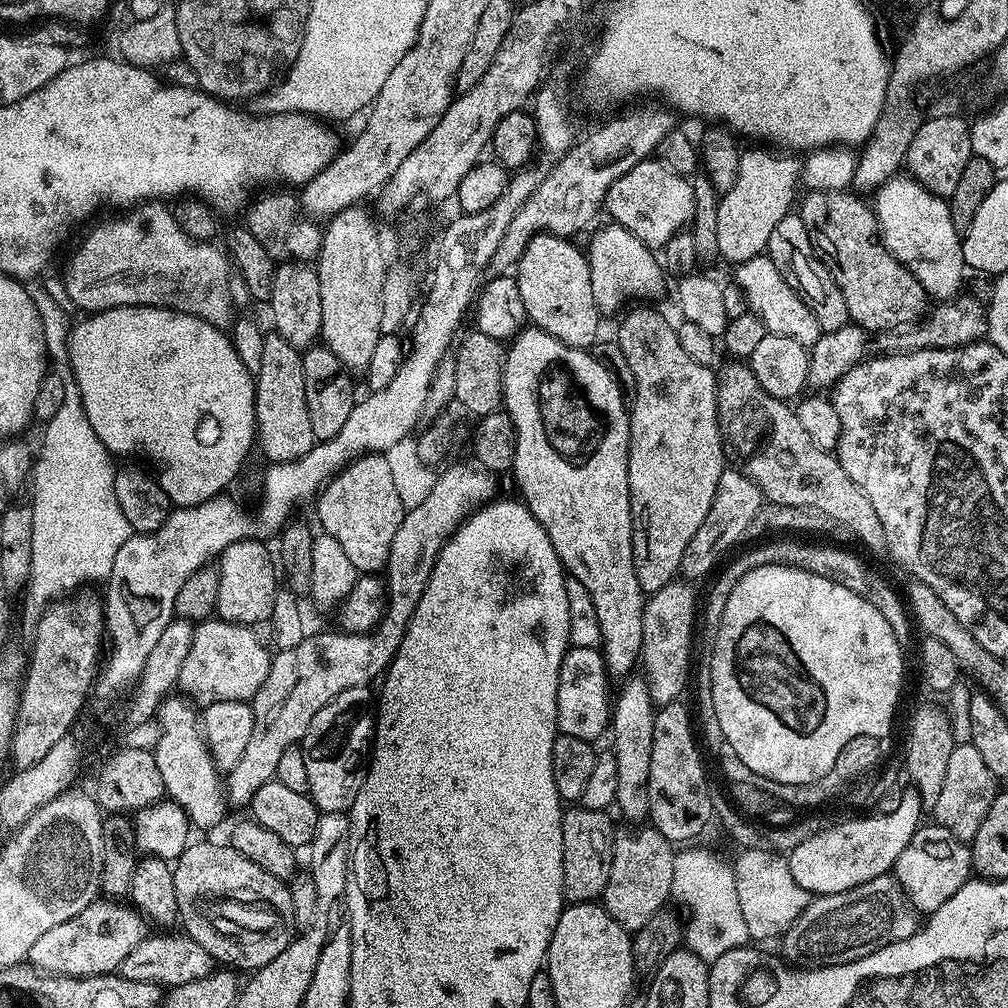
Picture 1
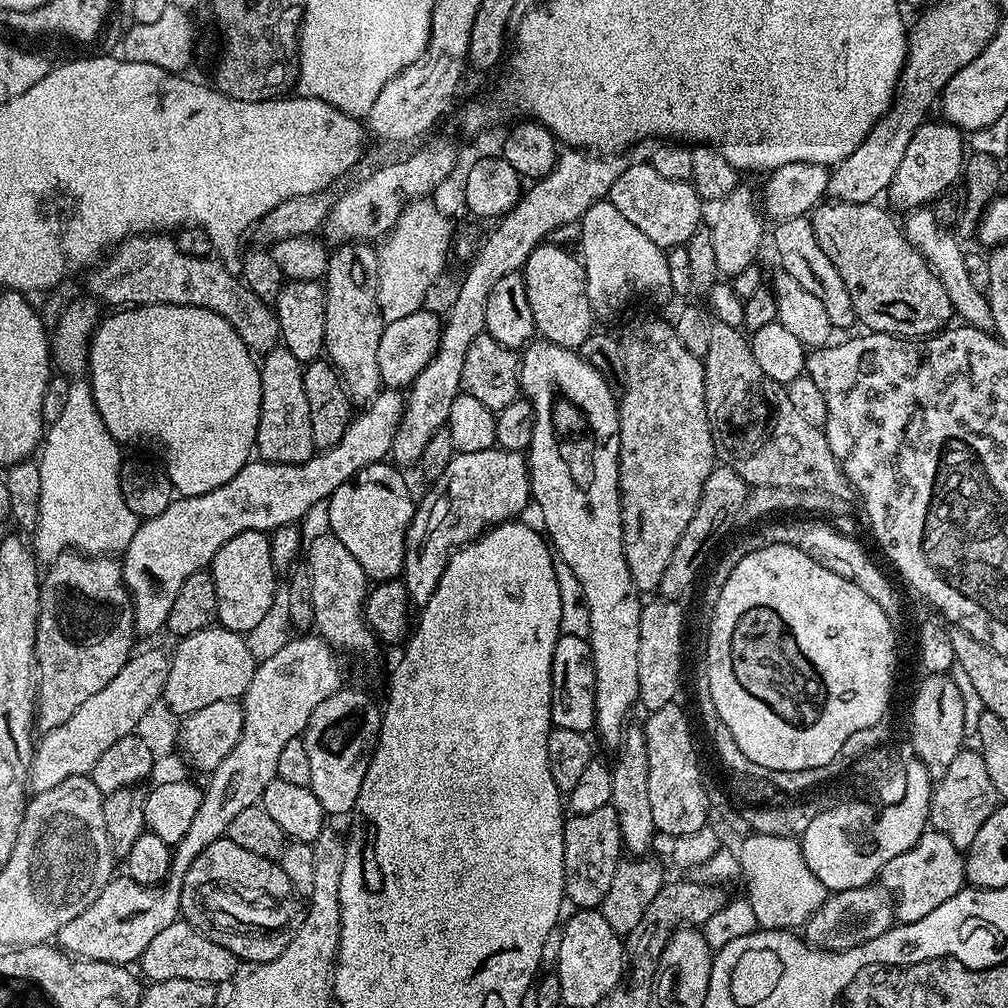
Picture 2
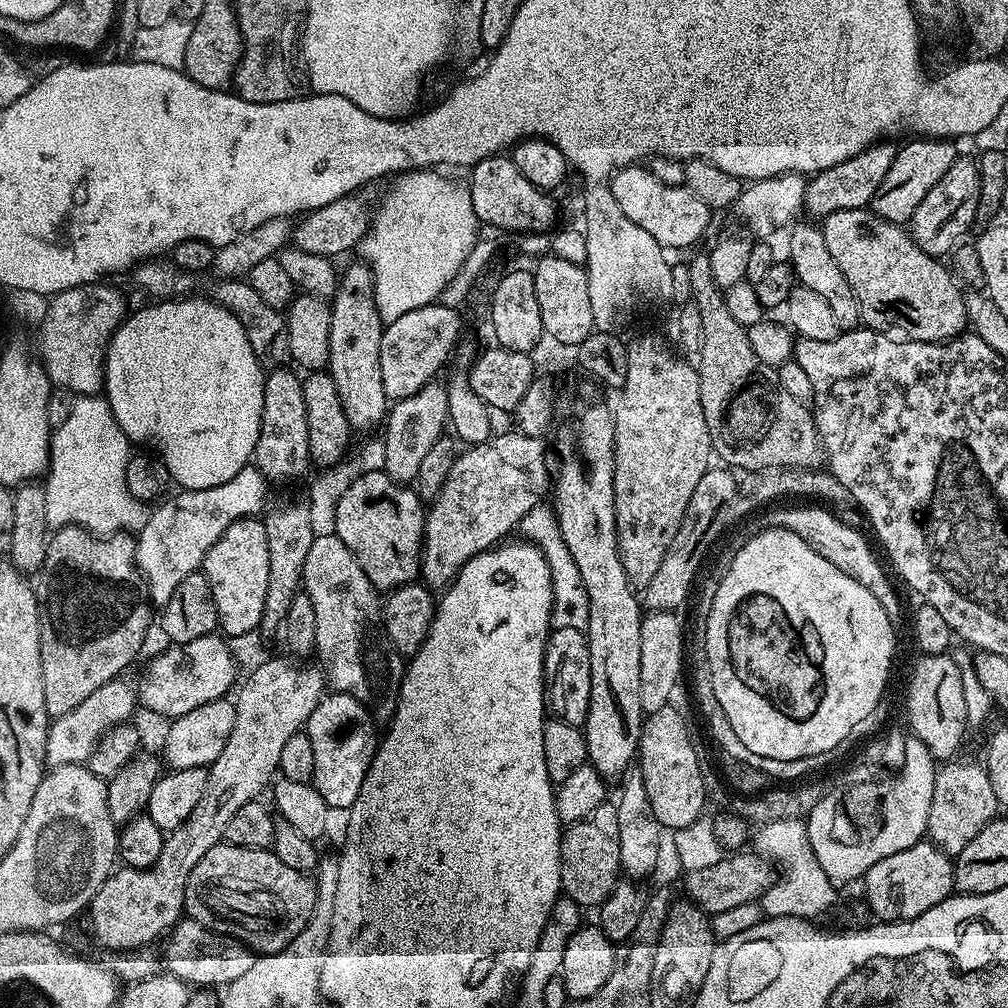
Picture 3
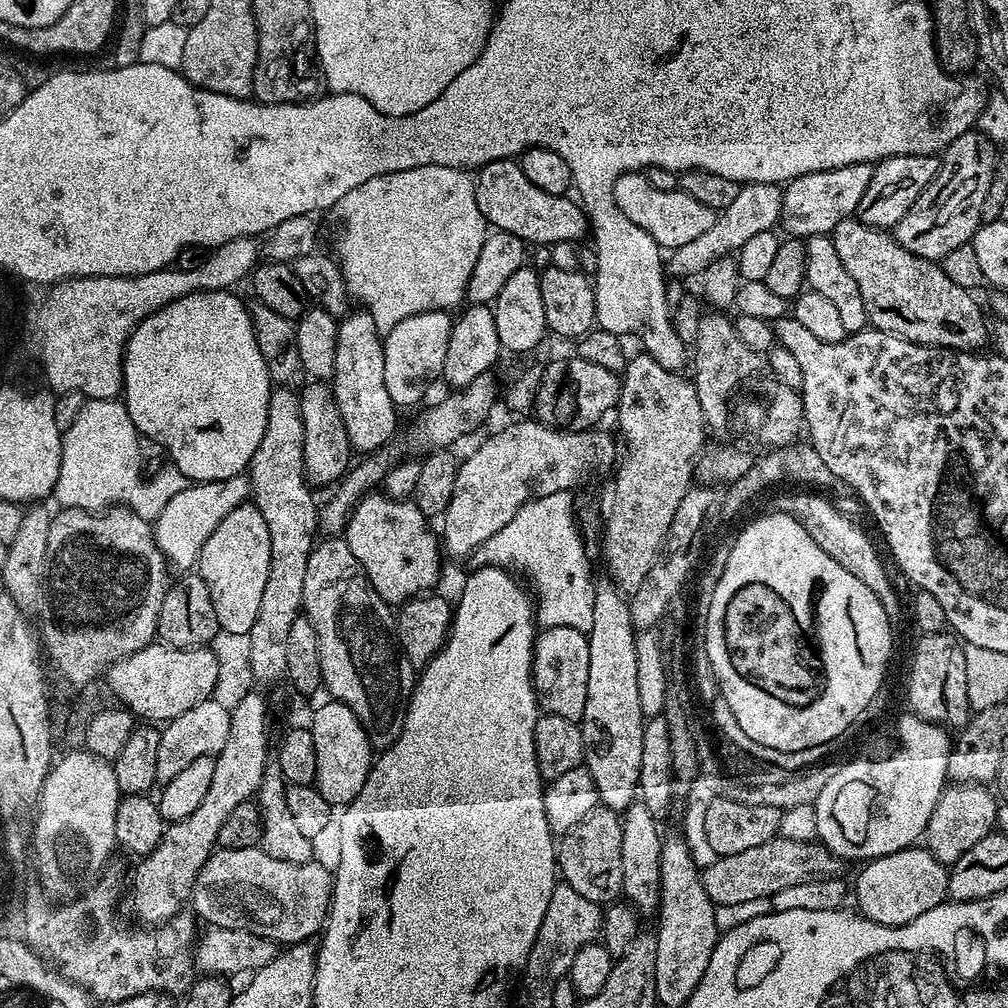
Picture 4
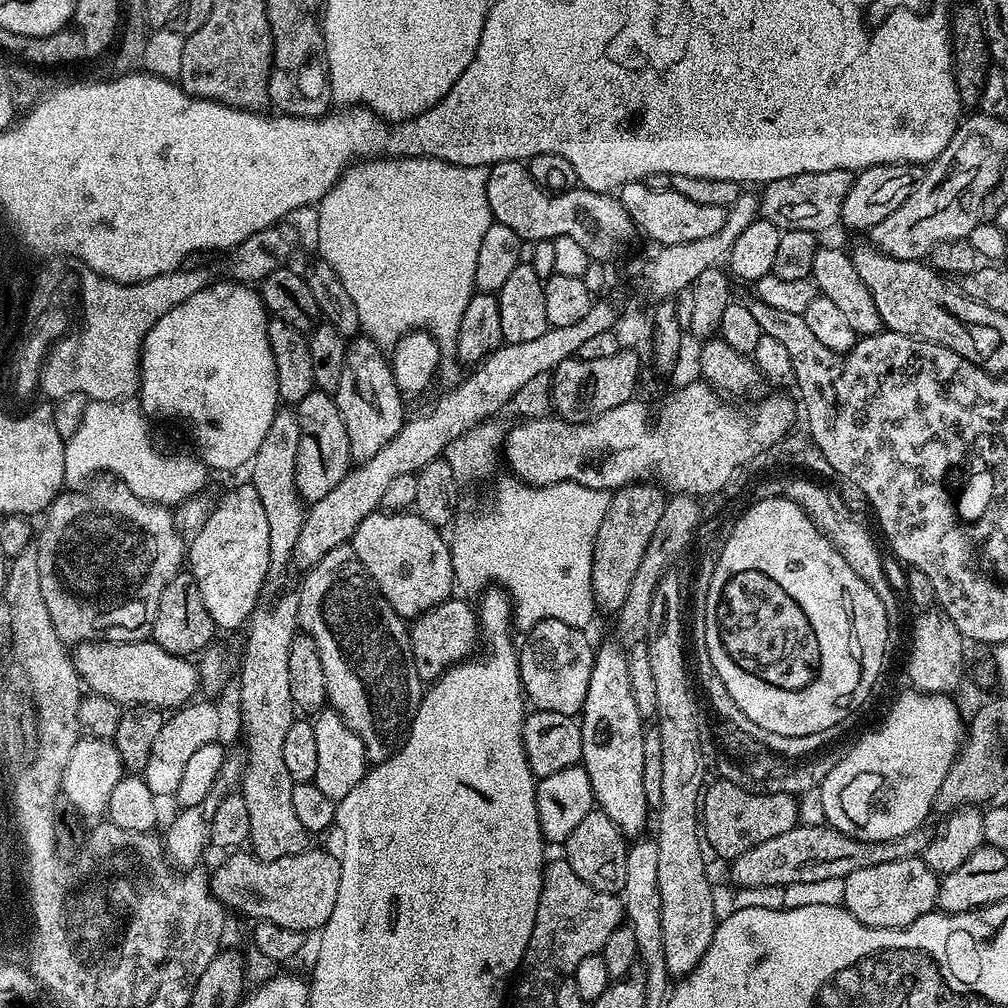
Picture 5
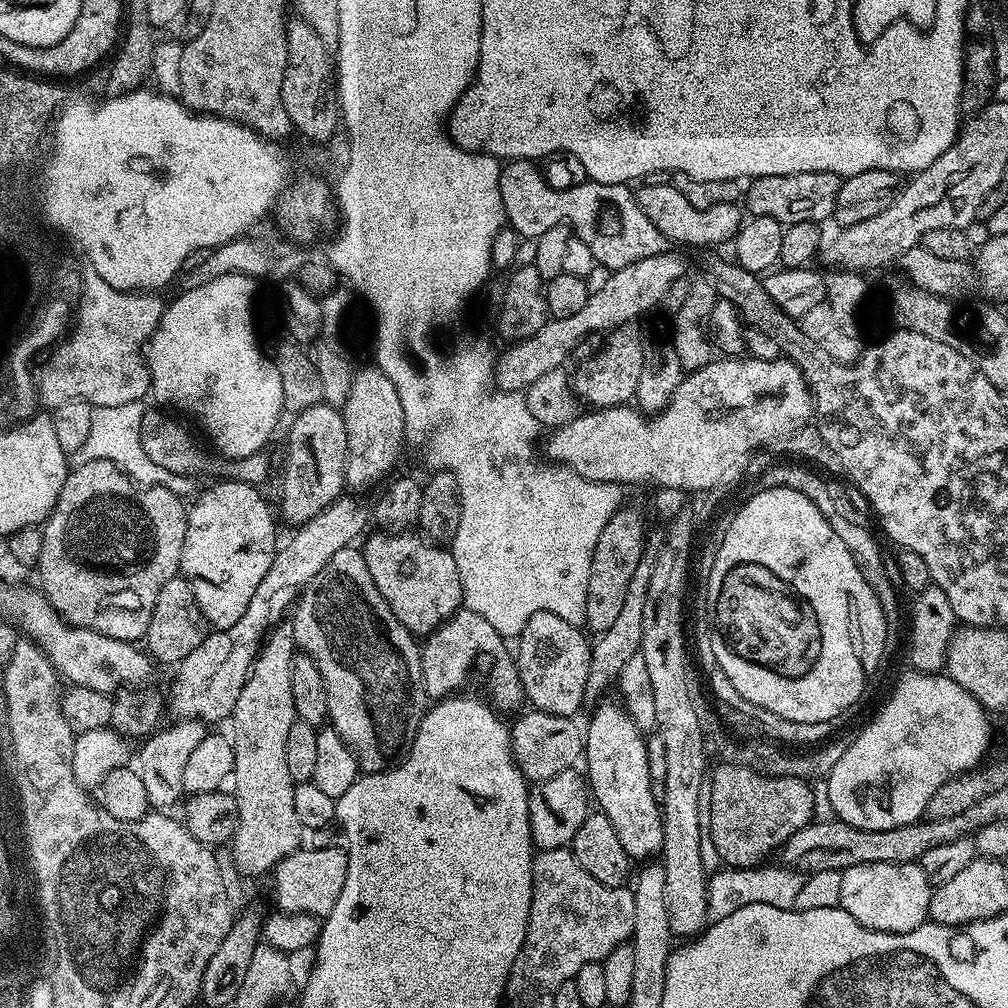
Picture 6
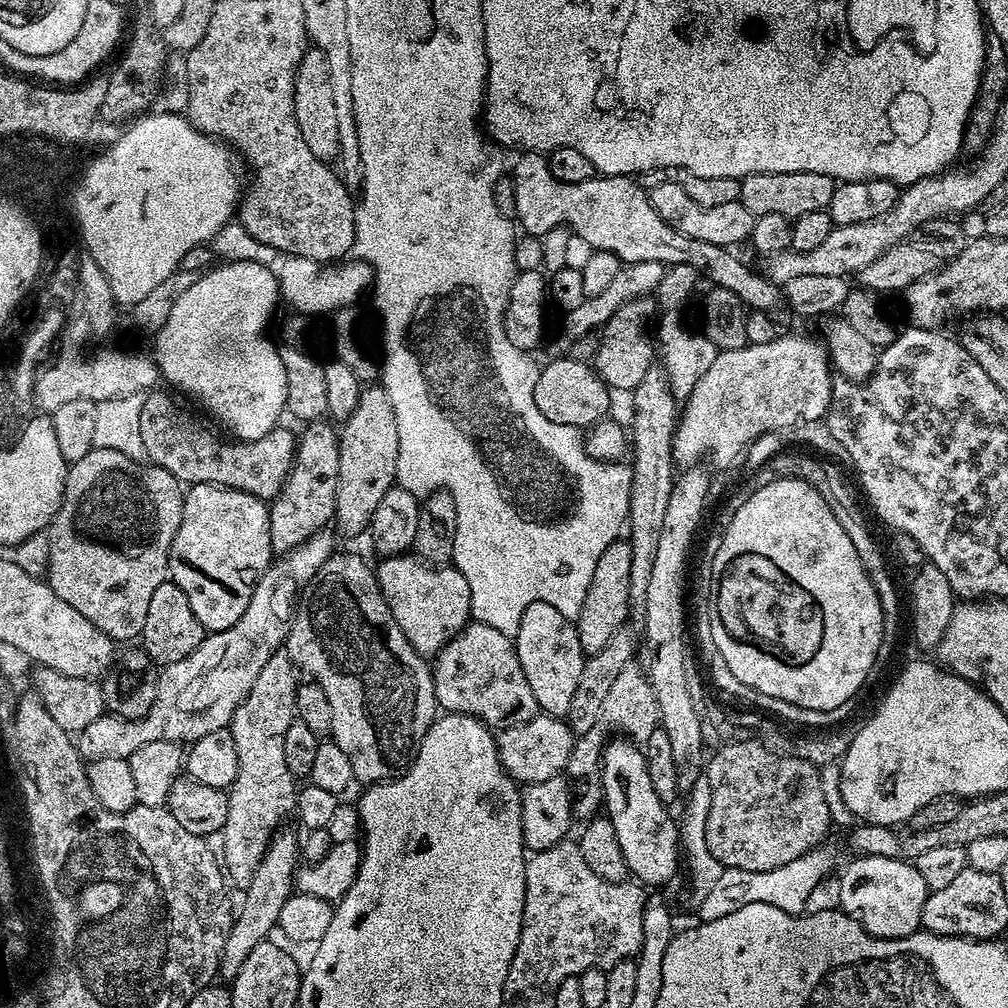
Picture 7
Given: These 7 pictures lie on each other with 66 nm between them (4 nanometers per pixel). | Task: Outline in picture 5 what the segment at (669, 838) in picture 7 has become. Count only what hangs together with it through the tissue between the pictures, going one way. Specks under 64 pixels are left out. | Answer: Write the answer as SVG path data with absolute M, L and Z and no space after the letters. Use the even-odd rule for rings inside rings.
M604 644L601 648L599 645L595 649L596 664L590 674L584 711L578 720L582 734L580 758L586 774L590 774L590 786L599 811L605 812L625 837L636 838L650 824L650 805L642 778L646 725L634 702L634 690L630 688L628 652L616 644Z

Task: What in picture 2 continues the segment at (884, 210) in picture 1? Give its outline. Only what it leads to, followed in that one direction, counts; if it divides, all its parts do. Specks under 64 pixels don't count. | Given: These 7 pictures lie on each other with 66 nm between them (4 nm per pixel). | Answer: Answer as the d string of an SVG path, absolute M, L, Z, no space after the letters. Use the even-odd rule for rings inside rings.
M912 210L907 213L908 221L903 221L902 231L912 244L912 247L920 253L920 257L927 262L932 273L942 282L946 294L952 303L953 313L957 317L961 316L963 323L970 328L977 328L983 332L992 332L991 310L988 305L987 295L978 290L974 290L974 285L970 283L970 274L966 274L966 255L961 241L957 240L951 231L948 232L940 225L940 220L932 210Z

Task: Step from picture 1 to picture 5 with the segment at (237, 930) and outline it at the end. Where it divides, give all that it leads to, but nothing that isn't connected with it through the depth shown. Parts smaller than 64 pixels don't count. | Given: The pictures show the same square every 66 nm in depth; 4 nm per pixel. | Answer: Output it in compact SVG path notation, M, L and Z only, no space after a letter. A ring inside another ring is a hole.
M248 850L233 851L225 855L228 857L216 869L211 869L212 892L225 909L245 912L252 922L273 923L301 934L315 933L323 928L330 914L334 914L340 862L328 852L312 851L296 850L275 858L261 858Z

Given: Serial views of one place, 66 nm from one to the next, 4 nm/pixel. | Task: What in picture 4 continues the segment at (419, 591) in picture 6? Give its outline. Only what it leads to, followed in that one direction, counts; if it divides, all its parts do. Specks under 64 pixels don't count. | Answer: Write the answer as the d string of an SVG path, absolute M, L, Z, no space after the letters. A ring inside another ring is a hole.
M373 490L361 498L356 507L348 515L348 525L344 527L342 539L350 546L350 554L358 558L362 570L368 576L368 581L374 590L389 606L399 606L413 596L427 593L436 584L440 576L440 556L442 550L438 536L427 528L429 517L418 510L418 506L411 499L395 500L385 496L383 491Z

